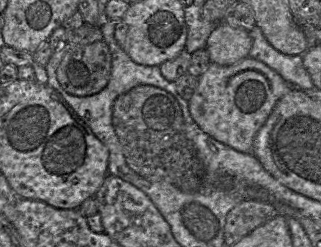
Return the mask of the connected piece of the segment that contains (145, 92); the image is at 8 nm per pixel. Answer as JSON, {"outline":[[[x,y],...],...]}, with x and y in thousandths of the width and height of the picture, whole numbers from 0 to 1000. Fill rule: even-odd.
{"outline":[[[430,344],[361,397],[349,502],[393,660],[421,700],[464,733],[526,737],[583,777],[636,753],[632,672],[579,551],[567,449],[536,381],[483,348]]]}

